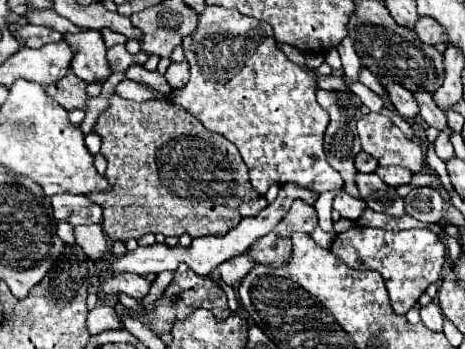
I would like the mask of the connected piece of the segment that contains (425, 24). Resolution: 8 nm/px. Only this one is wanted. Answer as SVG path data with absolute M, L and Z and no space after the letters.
M420 17L414 25L416 35L420 37L420 41L428 43L428 45L436 45L444 41L444 29L438 25L438 21L430 19L430 17Z

